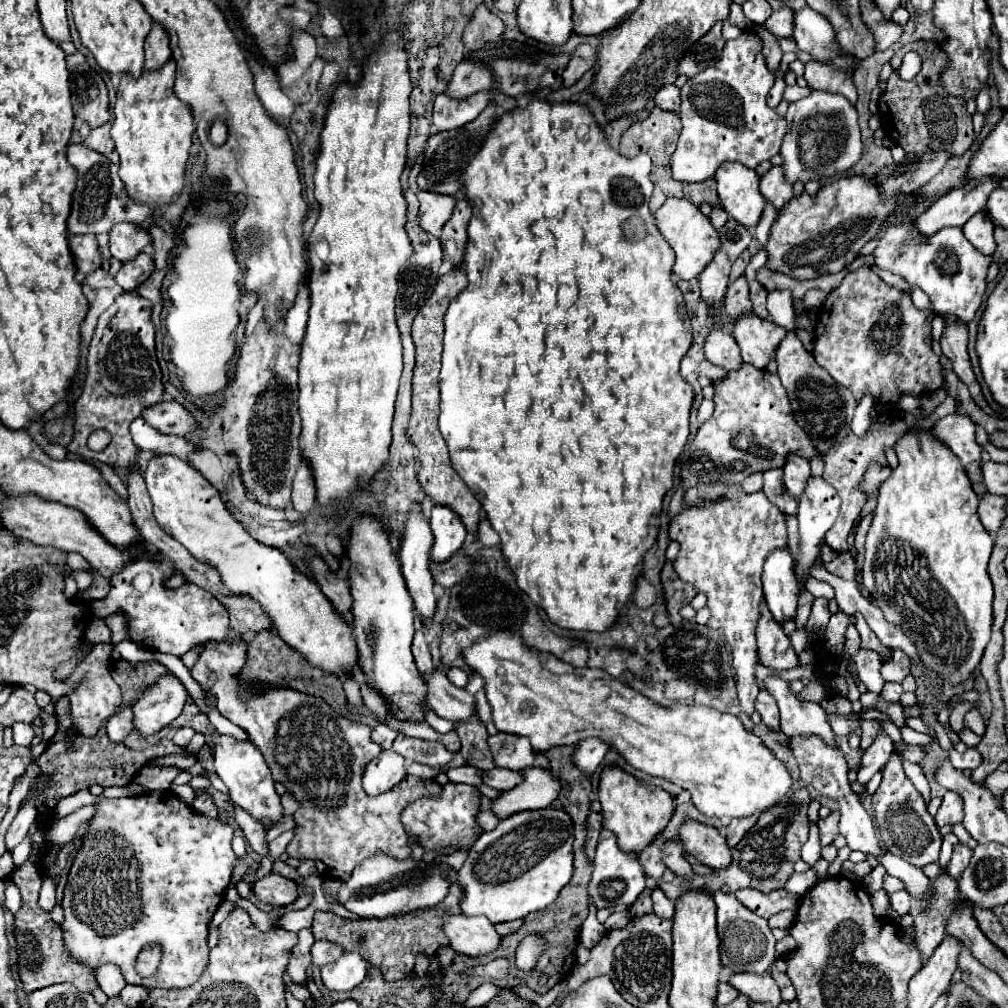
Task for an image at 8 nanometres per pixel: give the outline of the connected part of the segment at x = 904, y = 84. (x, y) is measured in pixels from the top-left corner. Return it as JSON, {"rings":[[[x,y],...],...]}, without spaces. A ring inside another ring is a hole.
{"rings":[[[916,41],[898,49],[892,57],[894,73],[886,81],[886,89],[878,99],[880,123],[886,135],[900,145],[906,153],[926,153],[926,149],[954,149],[954,155],[962,155],[974,141],[972,115],[966,111],[966,99],[950,95],[940,85],[940,75],[948,67],[948,57],[936,41]],[[908,51],[916,51],[922,57],[922,69],[912,81],[902,81],[898,69],[902,57]]]}

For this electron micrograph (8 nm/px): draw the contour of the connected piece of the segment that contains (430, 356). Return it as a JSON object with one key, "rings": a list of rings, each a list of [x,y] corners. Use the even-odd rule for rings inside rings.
{"rings":[[[462,267],[450,269],[446,275],[442,275],[434,287],[434,293],[430,299],[424,303],[424,307],[418,311],[414,325],[412,325],[412,339],[416,345],[416,367],[414,367],[414,377],[412,377],[412,415],[410,415],[410,425],[408,425],[408,439],[416,445],[420,453],[420,473],[418,481],[424,487],[426,495],[432,499],[432,503],[442,503],[460,513],[462,523],[470,533],[476,531],[478,521],[482,517],[482,507],[480,501],[474,497],[470,487],[460,479],[460,475],[452,469],[446,441],[440,435],[438,429],[438,415],[440,415],[440,391],[438,391],[438,373],[440,373],[440,353],[442,353],[442,337],[444,337],[444,313],[450,305],[450,299],[456,297],[464,287],[466,287],[466,271]]]}

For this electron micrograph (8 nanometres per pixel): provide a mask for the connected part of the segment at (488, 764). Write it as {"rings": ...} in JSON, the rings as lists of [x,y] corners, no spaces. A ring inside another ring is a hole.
{"rings":[[[470,717],[468,721],[460,721],[456,725],[456,733],[462,741],[462,757],[466,759],[468,765],[480,767],[482,771],[490,771],[494,769],[494,757],[488,749],[488,733],[484,729],[484,725],[480,723],[478,717]]]}

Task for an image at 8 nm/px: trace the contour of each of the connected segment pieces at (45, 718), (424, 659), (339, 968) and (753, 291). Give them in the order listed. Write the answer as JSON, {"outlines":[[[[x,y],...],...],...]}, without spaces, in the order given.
{"outlines":[[[[44,712],[40,717],[42,719],[42,729],[44,729],[42,739],[44,739],[44,741],[50,741],[49,739],[52,739],[57,731],[57,720],[53,715]]],[[[418,627],[416,633],[414,633],[412,653],[414,653],[414,659],[416,659],[418,671],[424,673],[424,675],[426,675],[426,673],[432,675],[432,673],[434,673],[434,663],[432,663],[432,655],[430,655],[428,643],[426,643],[426,639],[424,639],[424,631],[422,631],[422,627]]],[[[344,953],[340,959],[322,967],[322,983],[330,991],[352,991],[366,977],[368,965],[358,953]]],[[[749,281],[748,287],[750,287],[750,299],[752,299],[752,305],[754,305],[754,313],[760,319],[770,319],[770,315],[766,311],[766,295],[768,295],[768,291],[758,281]]]]}

